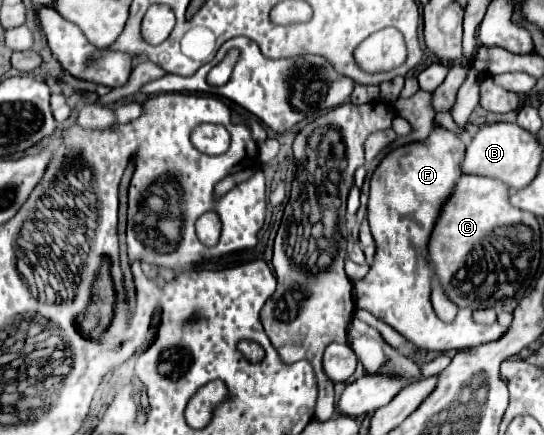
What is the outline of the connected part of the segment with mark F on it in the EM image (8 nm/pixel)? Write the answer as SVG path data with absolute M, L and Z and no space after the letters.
M435 128L425 142L413 142L389 152L371 176L367 218L377 252L367 276L353 285L353 299L356 309L371 312L419 350L463 350L499 340L507 332L507 328L499 324L477 324L469 308L461 308L459 316L447 324L437 318L429 300L435 280L435 270L429 264L429 238L445 202L451 198L463 174L463 154L465 144L457 134Z

